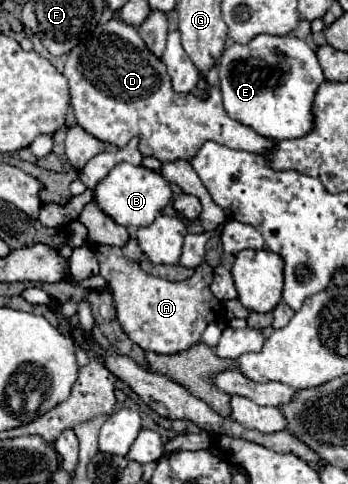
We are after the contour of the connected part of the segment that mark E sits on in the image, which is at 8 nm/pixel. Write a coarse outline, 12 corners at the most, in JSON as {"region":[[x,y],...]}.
{"region":[[295,35],[231,43],[225,111],[273,141],[313,131],[325,81]]}

